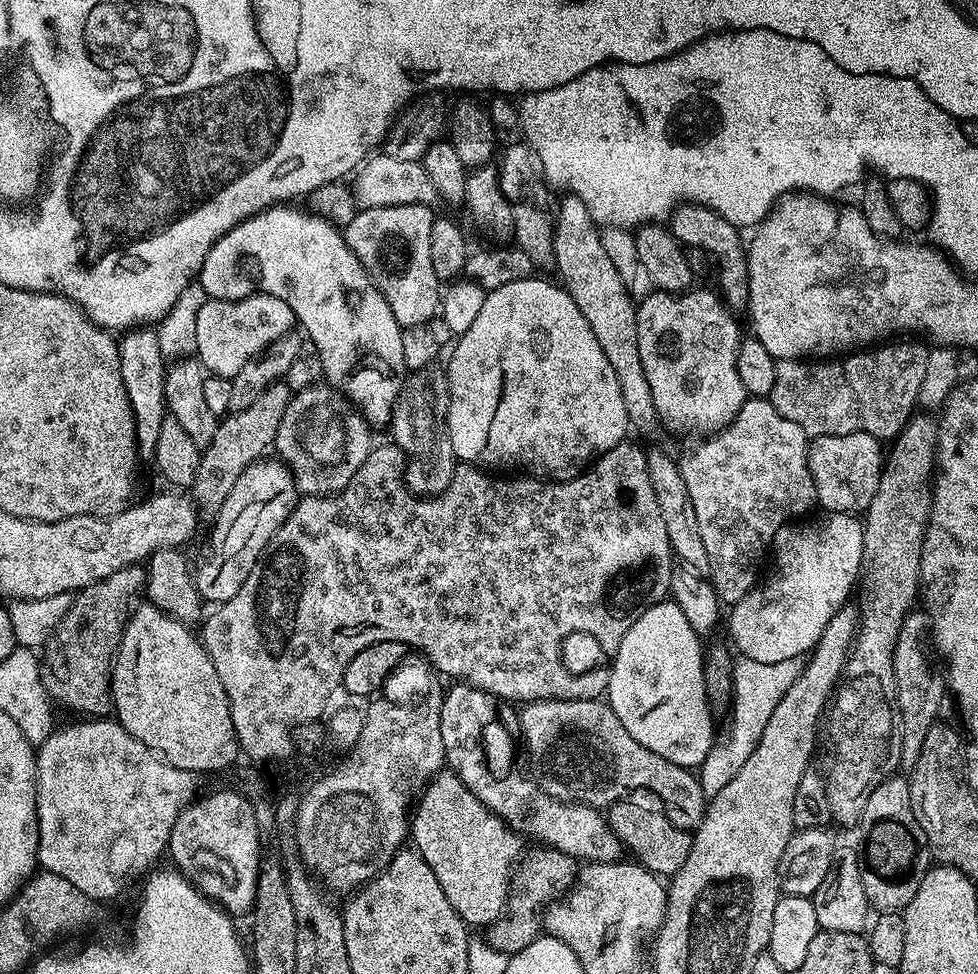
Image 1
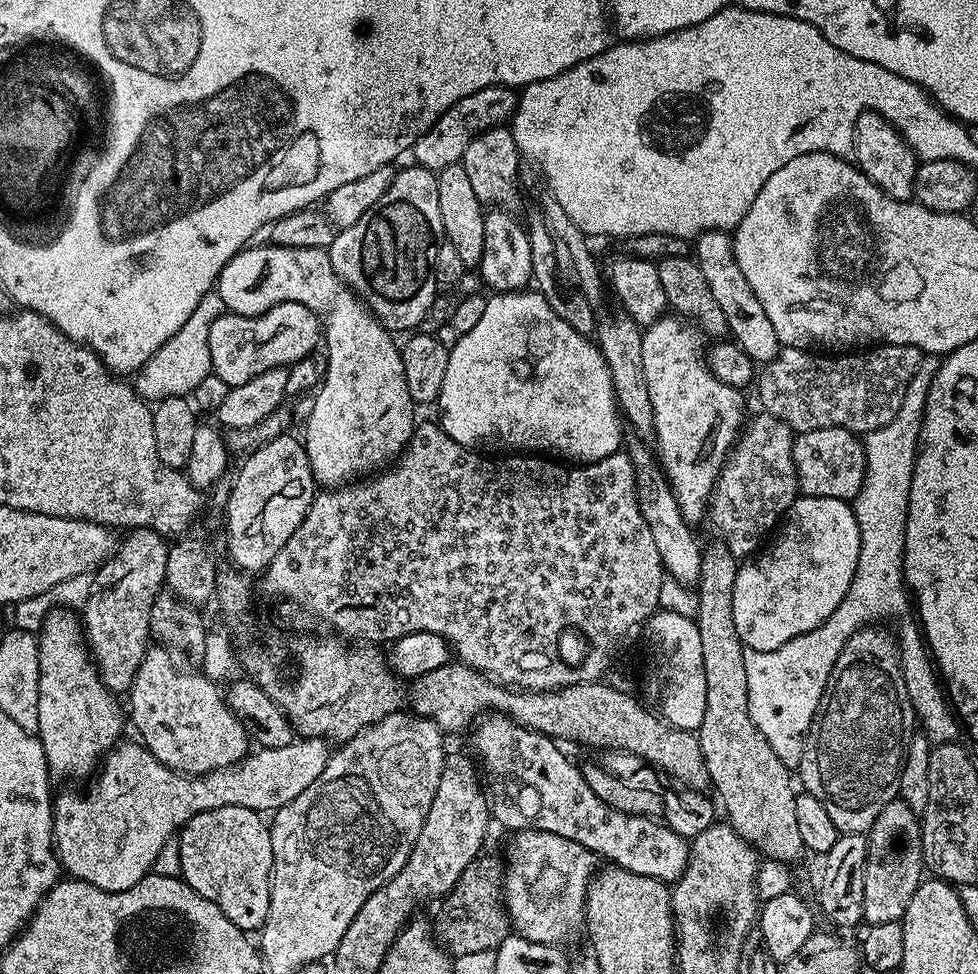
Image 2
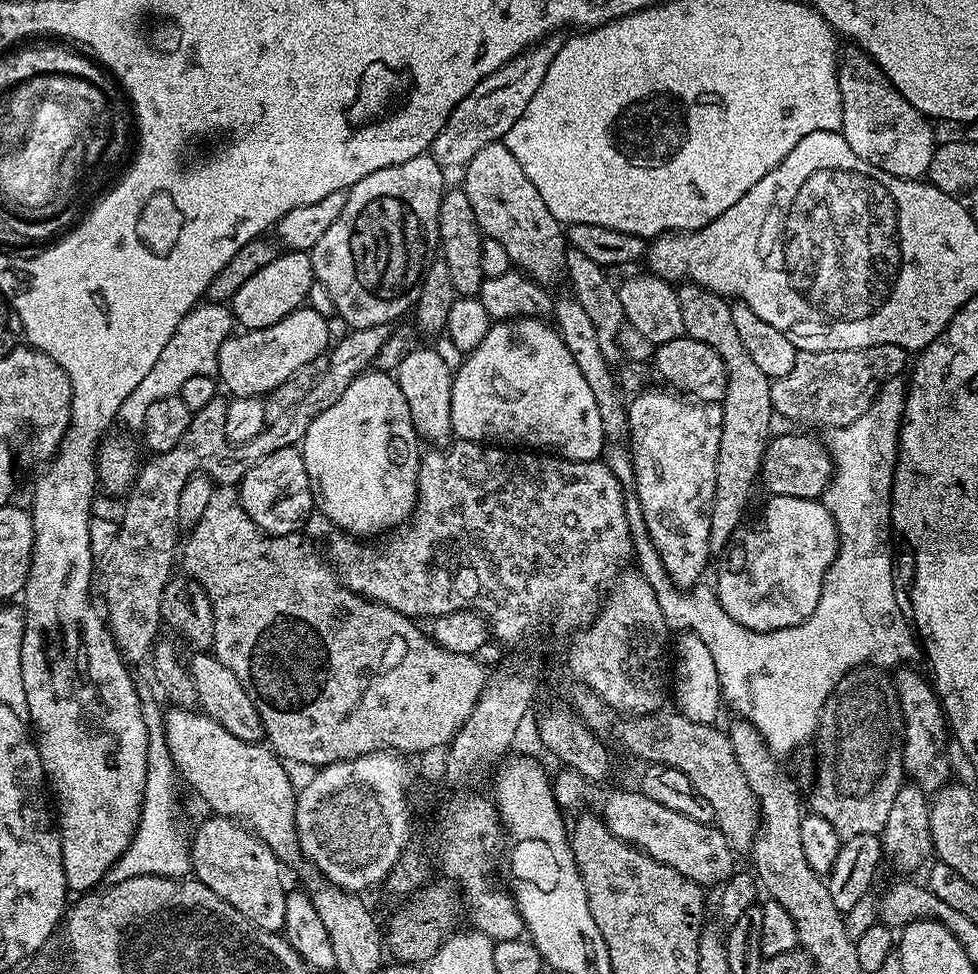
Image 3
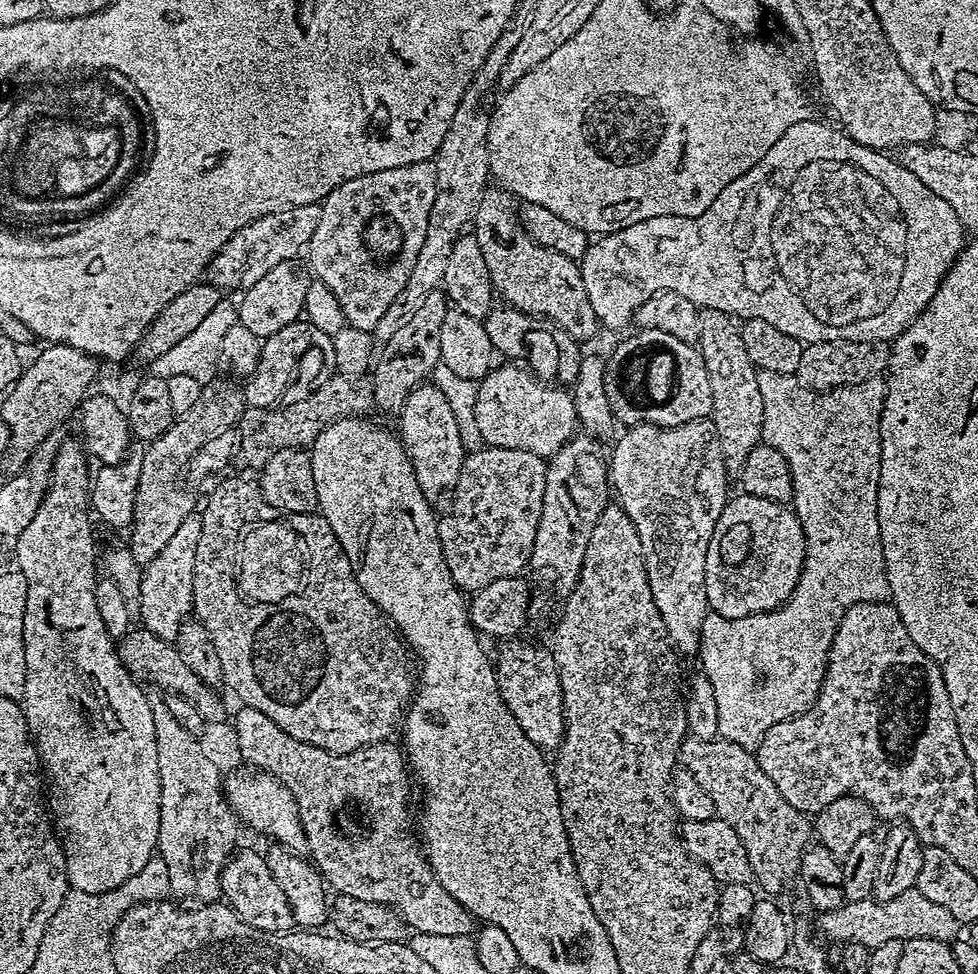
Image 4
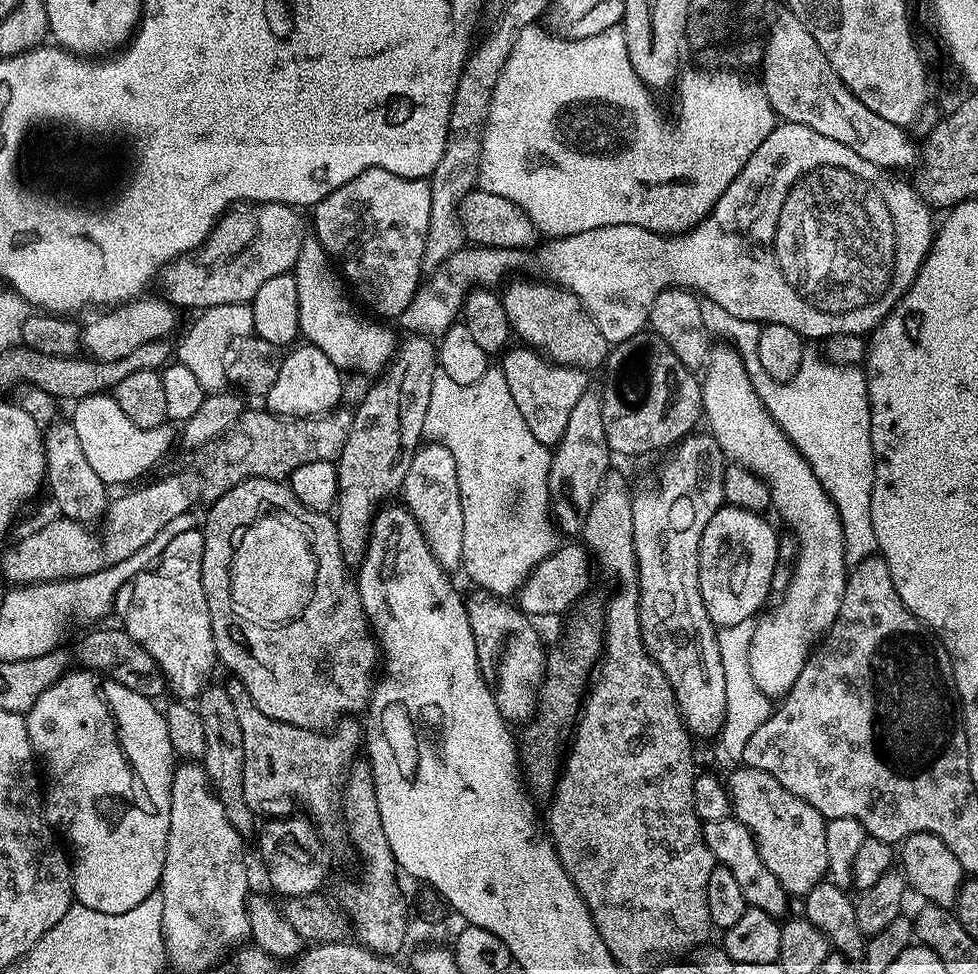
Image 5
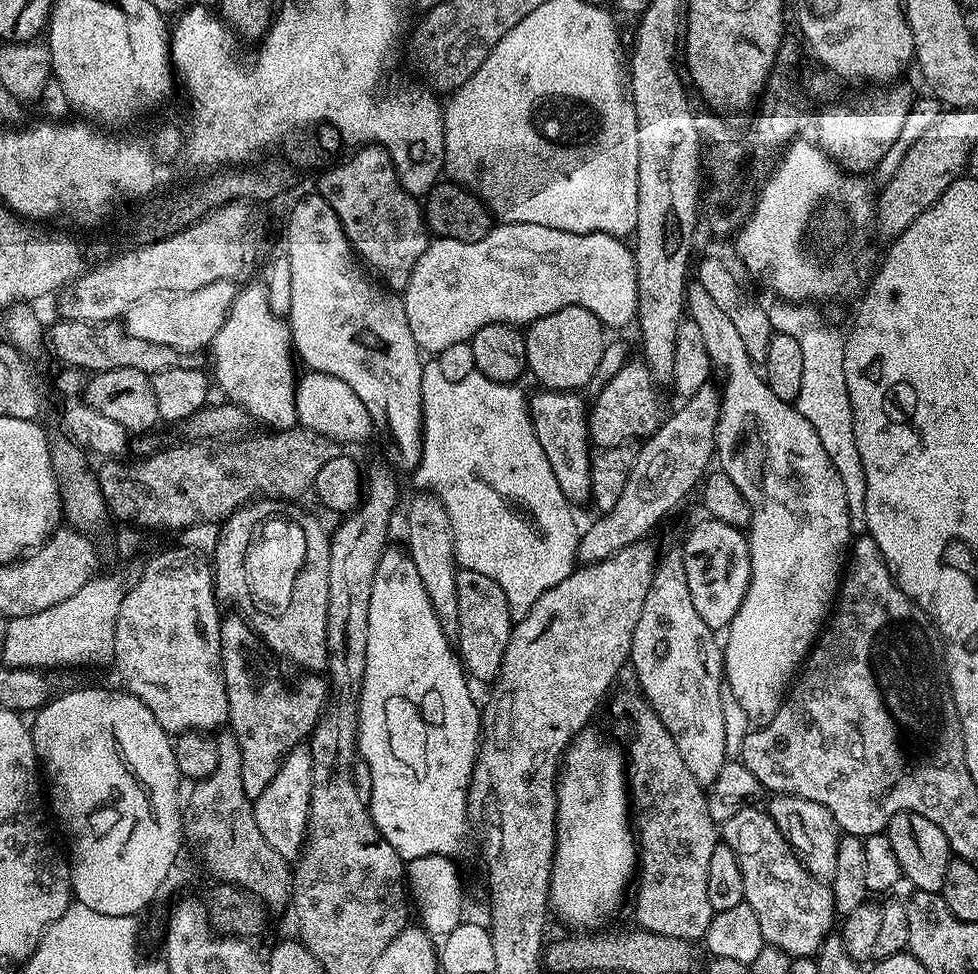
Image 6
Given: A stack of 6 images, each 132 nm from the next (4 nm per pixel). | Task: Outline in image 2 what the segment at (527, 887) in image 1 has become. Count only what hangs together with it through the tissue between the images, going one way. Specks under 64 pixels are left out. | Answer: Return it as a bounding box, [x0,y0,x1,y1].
[434,854,510,957]

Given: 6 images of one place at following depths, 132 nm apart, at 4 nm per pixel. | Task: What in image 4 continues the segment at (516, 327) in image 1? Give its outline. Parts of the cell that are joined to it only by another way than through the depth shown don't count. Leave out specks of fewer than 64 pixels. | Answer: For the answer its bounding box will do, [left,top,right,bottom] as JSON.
[476,362,578,458]

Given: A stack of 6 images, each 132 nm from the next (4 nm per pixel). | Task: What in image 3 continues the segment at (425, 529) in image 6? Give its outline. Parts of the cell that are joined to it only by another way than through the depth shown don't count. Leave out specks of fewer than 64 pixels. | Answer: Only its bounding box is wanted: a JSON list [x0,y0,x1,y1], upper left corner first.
[394,346,454,442]

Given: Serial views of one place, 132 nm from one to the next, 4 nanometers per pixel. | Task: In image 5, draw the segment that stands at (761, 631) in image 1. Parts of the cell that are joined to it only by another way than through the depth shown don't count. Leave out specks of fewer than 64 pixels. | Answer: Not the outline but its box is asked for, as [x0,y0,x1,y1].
[698,504,780,629]

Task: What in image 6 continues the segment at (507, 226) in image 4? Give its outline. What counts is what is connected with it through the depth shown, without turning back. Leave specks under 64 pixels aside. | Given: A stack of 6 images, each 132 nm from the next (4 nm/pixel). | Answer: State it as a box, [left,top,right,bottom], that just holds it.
[524,306,606,392]

